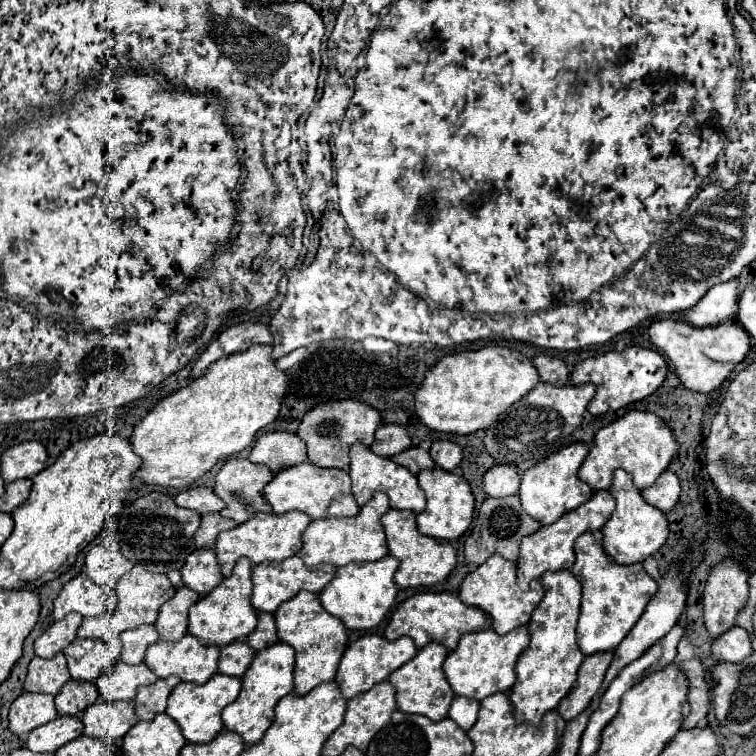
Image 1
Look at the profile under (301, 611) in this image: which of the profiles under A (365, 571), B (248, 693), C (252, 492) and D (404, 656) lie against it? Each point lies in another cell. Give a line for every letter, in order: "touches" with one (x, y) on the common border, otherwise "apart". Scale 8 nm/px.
A: touches (333, 615)
B: touches (294, 661)
C: apart
D: touches (340, 659)

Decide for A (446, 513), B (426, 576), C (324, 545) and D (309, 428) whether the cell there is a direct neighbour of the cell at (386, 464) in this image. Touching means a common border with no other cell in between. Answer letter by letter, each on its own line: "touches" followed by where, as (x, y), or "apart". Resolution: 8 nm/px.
A: touches (423, 494)
B: touches (404, 509)
C: touches (375, 492)
D: touches (350, 448)

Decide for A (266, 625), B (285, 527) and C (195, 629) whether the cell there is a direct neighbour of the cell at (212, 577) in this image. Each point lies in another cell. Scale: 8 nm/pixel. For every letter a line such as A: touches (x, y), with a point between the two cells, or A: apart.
A: apart
B: touches (218, 563)
C: touches (212, 588)

